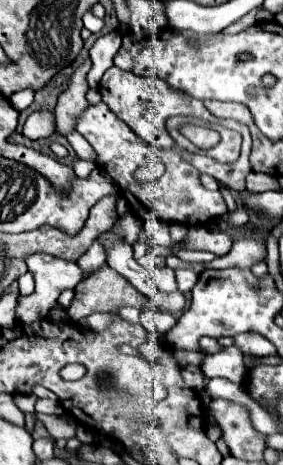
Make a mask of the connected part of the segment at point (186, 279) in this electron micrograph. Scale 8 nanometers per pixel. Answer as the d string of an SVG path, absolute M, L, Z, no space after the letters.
M176 269L176 281L178 281L178 289L182 293L192 291L196 279L198 279L198 275L194 271L190 271L190 269Z

